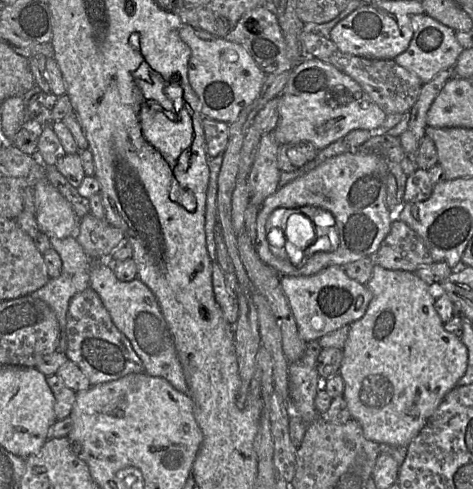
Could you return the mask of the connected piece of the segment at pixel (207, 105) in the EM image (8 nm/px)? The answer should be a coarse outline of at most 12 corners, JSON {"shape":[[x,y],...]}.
{"shape":[[186,23],[202,117],[233,123],[267,74],[239,43]]}

